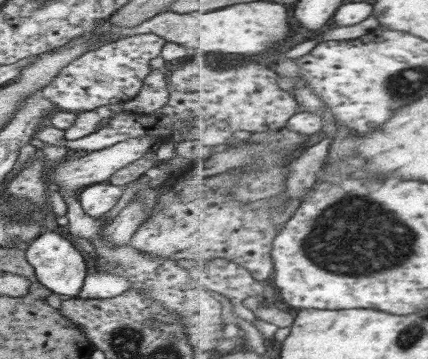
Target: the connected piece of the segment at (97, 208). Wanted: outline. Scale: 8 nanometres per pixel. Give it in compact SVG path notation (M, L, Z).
M109 182L87 185L79 190L77 201L87 216L99 219L115 206L123 189L124 186L111 185Z

